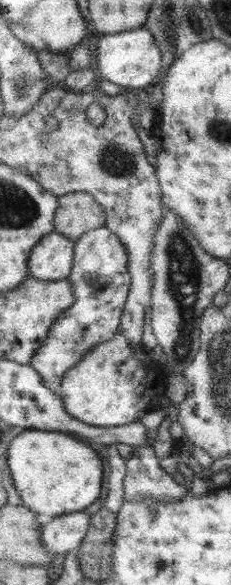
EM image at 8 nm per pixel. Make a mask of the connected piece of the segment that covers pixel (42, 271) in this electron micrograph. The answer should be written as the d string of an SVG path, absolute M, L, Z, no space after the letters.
M60 231L47 234L32 249L28 261L30 276L45 281L68 279L75 265L75 243Z

